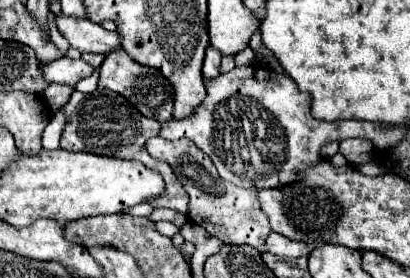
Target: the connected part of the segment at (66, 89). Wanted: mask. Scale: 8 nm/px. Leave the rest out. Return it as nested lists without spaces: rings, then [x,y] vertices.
[[[49,84],[43,90],[43,100],[47,102],[47,106],[51,110],[59,110],[69,102],[69,96],[73,94],[73,86],[65,86],[65,84]]]

